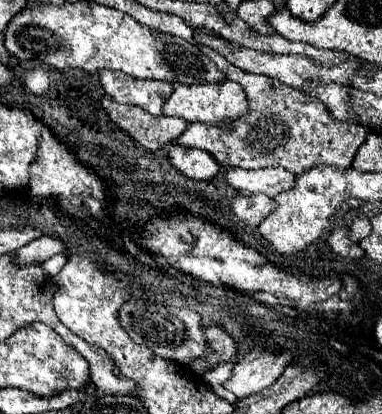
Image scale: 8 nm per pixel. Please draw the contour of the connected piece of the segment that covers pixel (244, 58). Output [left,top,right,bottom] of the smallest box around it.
[195,33,359,89]

